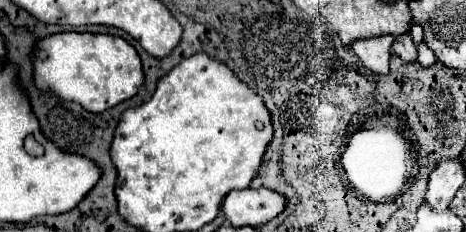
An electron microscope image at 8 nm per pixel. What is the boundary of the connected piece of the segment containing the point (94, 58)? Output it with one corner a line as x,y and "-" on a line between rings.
58,33
38,41
44,59
34,59
34,81
38,89
50,91
66,101
80,103
90,111
106,111
132,99
144,85
142,61
132,45
116,35
92,33

